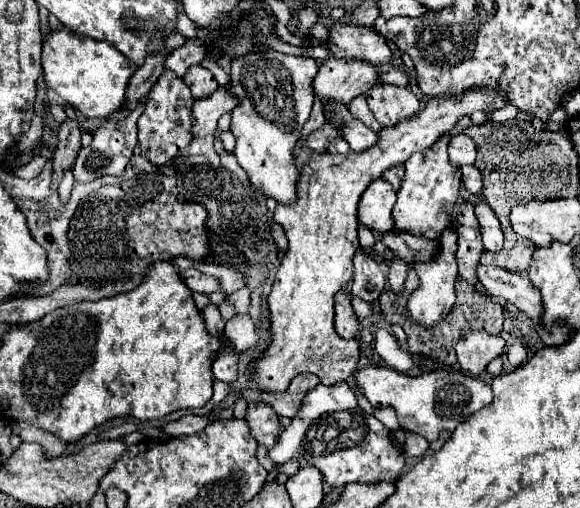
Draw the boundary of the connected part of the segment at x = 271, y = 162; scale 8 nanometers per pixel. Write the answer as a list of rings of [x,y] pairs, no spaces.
[[[274,50],[250,52],[230,64],[228,90],[238,98],[232,110],[230,132],[236,136],[234,156],[248,174],[252,188],[282,204],[296,202],[298,170],[292,150],[312,108],[312,78],[318,64],[308,56],[290,56]]]

